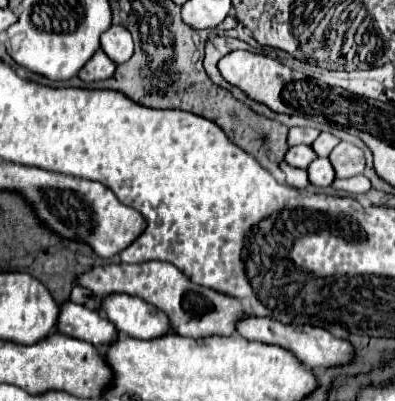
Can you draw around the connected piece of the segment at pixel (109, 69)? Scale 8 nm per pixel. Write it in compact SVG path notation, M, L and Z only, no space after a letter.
M96 52L96 56L92 56L90 64L84 66L84 72L80 72L80 80L84 82L98 82L98 80L108 80L114 76L116 64L112 64L112 60L108 60L108 56L104 56L104 52Z

